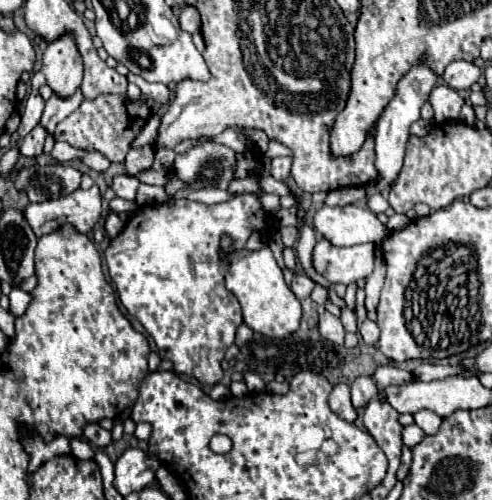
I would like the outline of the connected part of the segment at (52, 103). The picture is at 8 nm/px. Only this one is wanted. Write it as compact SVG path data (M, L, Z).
M77 90L73 96L67 96L67 98L61 98L61 96L53 94L53 96L47 100L45 112L43 112L43 116L41 116L41 124L45 126L45 130L47 130L49 134L53 134L55 126L57 126L63 118L67 118L73 110L77 110L83 100L85 100L85 98L83 98L81 90Z

